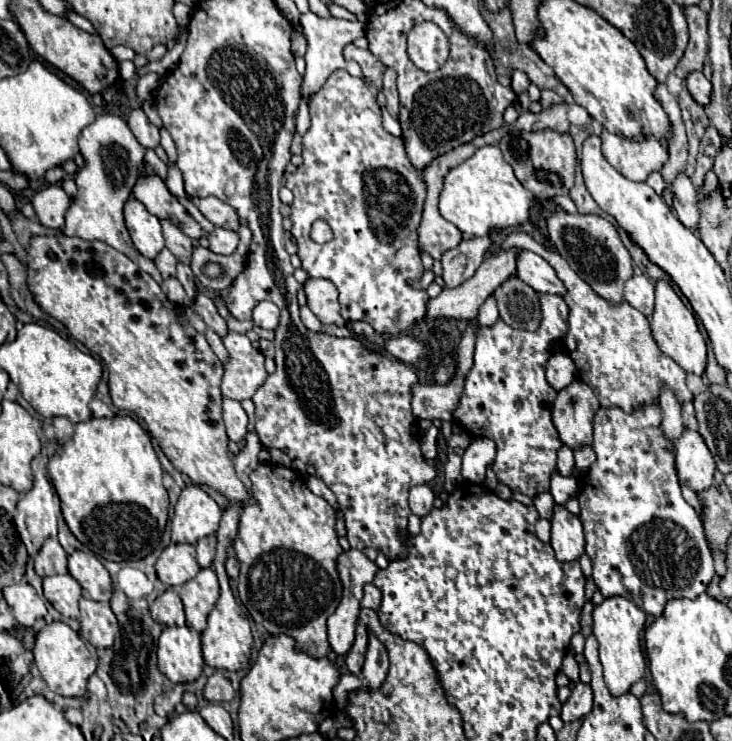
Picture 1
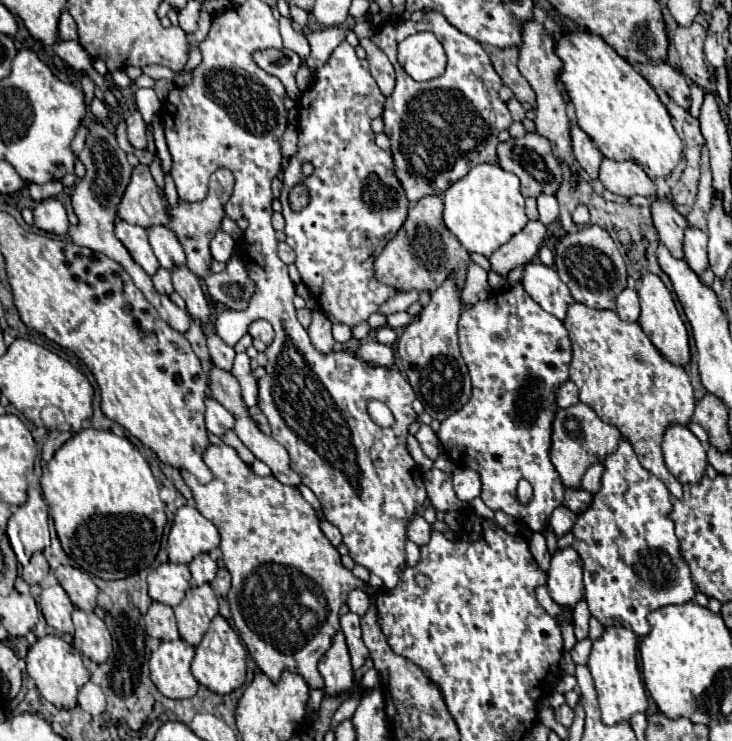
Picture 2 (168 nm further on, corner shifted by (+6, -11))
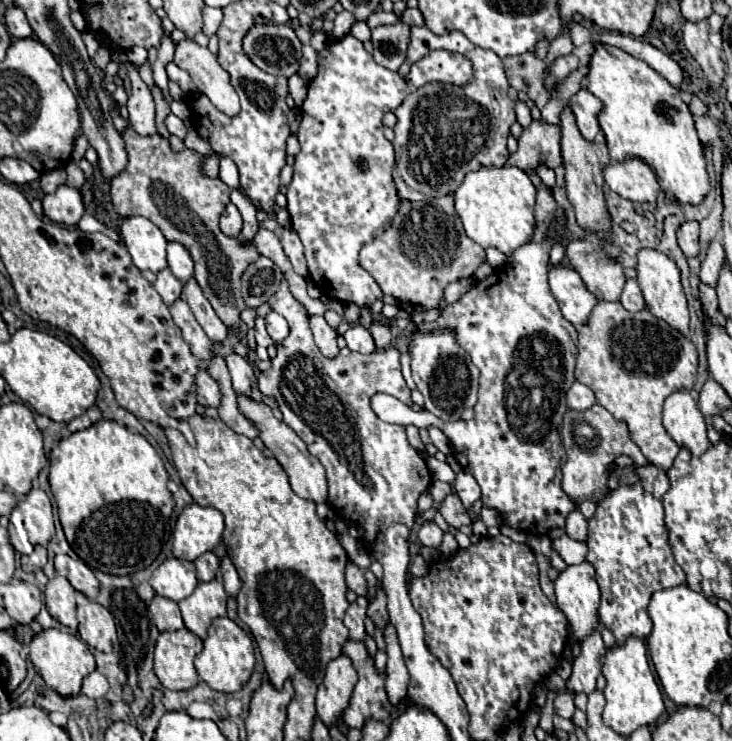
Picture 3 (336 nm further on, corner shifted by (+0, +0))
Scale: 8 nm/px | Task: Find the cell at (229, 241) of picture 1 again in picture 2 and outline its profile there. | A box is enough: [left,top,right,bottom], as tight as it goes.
[210,229,236,263]

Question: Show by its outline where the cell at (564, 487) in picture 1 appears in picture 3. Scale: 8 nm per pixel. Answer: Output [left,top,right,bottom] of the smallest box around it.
[548,510,588,540]

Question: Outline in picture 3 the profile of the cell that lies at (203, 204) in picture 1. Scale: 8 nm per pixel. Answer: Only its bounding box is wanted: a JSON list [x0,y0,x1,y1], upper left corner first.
[110,128,260,336]

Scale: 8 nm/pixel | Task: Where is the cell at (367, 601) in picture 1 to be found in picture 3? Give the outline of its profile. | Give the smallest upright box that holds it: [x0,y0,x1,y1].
[346,562,368,596]

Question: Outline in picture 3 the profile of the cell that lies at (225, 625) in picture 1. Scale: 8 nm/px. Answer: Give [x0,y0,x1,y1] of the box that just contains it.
[196,616,254,692]

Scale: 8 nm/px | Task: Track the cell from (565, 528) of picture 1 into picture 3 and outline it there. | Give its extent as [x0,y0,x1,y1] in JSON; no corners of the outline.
[554,560,600,642]

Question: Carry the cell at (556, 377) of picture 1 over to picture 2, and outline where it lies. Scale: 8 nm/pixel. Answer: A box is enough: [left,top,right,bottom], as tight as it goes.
[558,381,580,409]

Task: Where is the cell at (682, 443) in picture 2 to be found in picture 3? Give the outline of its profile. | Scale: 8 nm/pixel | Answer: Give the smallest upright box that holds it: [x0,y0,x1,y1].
[664,392,710,456]

